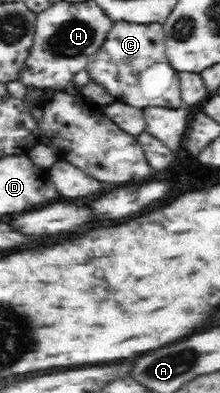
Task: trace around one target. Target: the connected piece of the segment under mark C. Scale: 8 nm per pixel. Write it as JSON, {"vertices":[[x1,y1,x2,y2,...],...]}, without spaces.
{"vertices":[[129,21,115,22,104,45,93,55,86,67,92,80,104,86,115,97,115,101,122,101,132,107,186,107,182,100,179,71,167,60,166,32,162,31,162,27,161,23,136,25]]}

